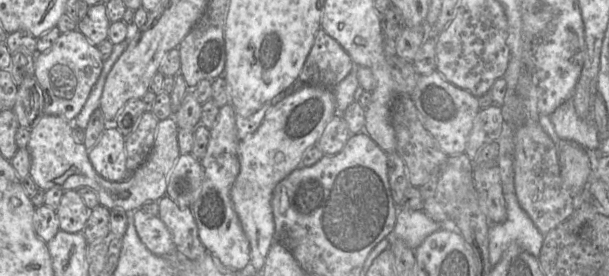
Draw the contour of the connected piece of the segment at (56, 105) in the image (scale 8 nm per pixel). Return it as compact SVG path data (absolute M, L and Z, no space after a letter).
M77 29L60 34L52 47L37 53L34 77L43 92L43 114L73 122L81 112L101 73L104 61L97 48Z

